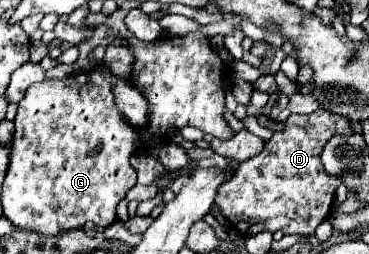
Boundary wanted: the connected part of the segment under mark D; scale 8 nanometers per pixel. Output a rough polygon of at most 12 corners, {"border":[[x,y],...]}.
{"border":[[319,108],[291,114],[219,188],[243,236],[315,234],[343,182],[321,152],[351,136]]}

